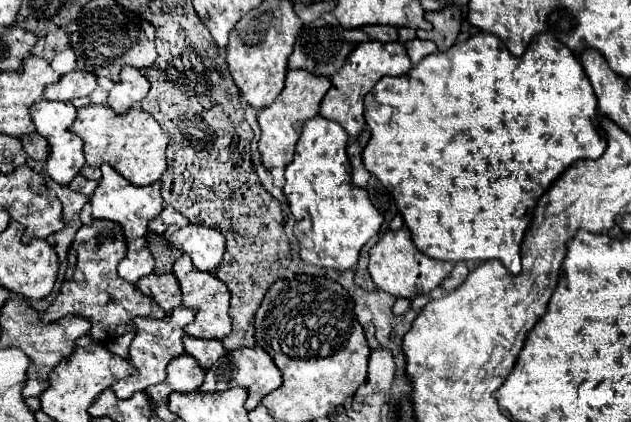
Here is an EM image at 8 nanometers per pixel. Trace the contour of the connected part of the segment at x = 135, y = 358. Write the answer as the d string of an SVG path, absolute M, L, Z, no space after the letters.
M177 308L173 310L173 314L161 318L161 320L153 320L153 318L143 318L143 330L137 330L135 338L133 338L133 344L131 344L131 350L129 350L129 364L137 370L135 376L127 376L119 382L113 384L113 392L119 396L119 398L131 398L135 392L141 392L145 390L147 386L153 386L153 384L159 384L165 380L165 368L167 364L175 358L175 356L181 356L183 354L183 328L193 322L195 318L195 310L189 310L189 308Z

